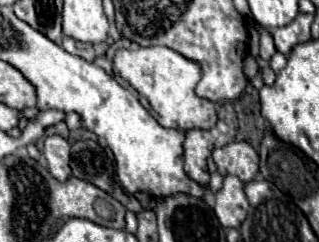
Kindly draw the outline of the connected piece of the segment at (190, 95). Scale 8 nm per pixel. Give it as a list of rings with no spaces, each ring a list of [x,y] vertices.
[[[168,47],[120,49],[114,57],[113,74],[120,85],[136,93],[140,103],[162,127],[180,131],[214,127],[214,103],[194,93],[194,87],[202,77],[202,65],[198,61],[186,59]]]

